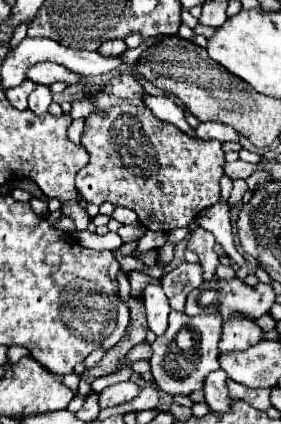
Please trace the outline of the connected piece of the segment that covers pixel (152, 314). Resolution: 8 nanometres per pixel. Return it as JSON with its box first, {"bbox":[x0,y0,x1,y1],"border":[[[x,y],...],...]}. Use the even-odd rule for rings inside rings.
{"bbox":[142,283,170,335],"border":[[[150,283],[148,289],[144,289],[142,297],[144,297],[144,307],[146,307],[148,327],[156,335],[162,335],[168,327],[168,313],[170,313],[168,297],[164,295],[164,291],[158,283]]]}

